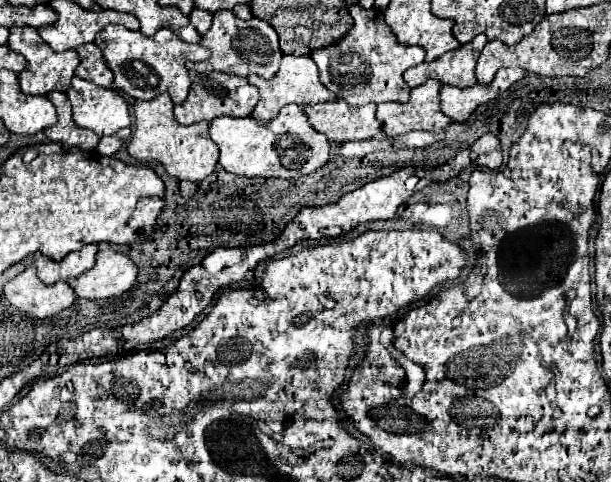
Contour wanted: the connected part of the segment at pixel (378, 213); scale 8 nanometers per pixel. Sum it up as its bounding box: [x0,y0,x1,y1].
[264,168,416,258]

